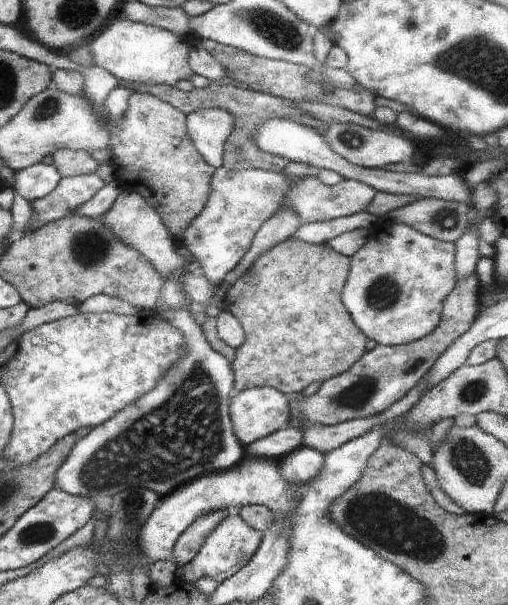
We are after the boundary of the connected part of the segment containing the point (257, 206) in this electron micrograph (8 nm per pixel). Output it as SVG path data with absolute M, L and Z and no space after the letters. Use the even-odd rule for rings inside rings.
M222 165L215 169L212 176L211 190L204 209L175 240L180 241L196 257L210 283L218 285L250 249L262 223L272 217L282 204L288 202L305 223L311 224L366 210L376 192L377 189L371 185L348 178L330 187L318 181L314 175L291 182L283 171L254 168L227 170Z

